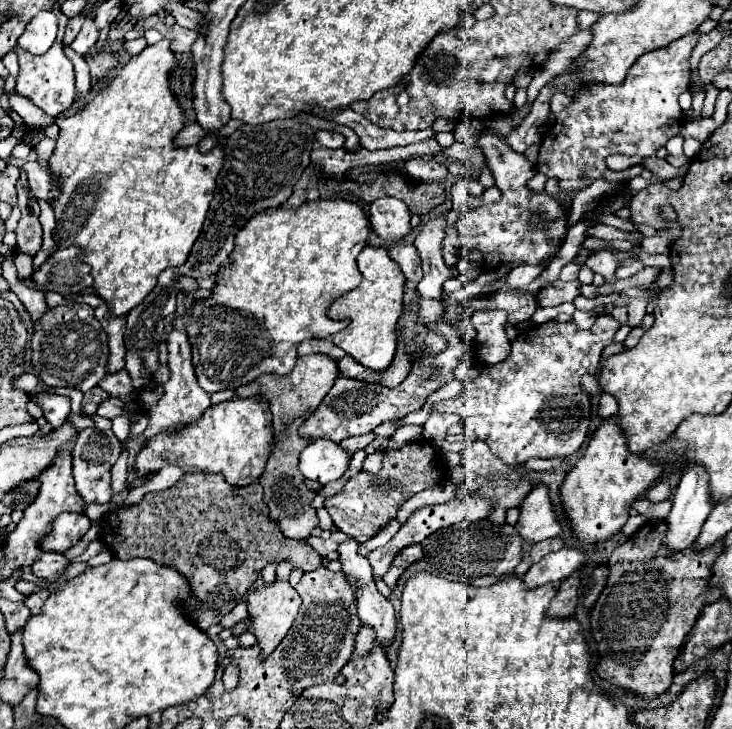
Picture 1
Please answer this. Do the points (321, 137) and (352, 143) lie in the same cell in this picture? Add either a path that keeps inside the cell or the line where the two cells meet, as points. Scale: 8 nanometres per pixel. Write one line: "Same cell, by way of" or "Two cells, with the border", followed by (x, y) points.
Two cells, with the border (331, 128), (333, 132), (344, 135), (344, 148)

